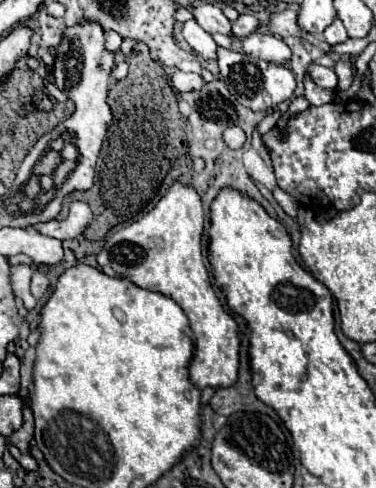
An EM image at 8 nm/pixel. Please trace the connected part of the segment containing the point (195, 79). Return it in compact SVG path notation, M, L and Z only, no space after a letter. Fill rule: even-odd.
M174 72L172 84L178 92L190 92L190 90L200 90L204 86L204 80L200 74L188 74L188 72Z

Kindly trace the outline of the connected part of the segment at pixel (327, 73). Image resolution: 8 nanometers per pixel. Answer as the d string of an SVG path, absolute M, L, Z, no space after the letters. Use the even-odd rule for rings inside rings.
M310 64L308 66L308 74L312 76L312 80L318 86L322 86L326 90L332 90L332 92L338 90L338 76L336 76L336 72L332 68L324 68L324 66L318 66L318 64Z

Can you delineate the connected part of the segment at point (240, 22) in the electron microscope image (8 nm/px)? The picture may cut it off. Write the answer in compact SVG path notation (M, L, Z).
M242 14L242 16L234 22L234 26L232 26L234 36L240 36L240 38L250 36L250 34L252 34L252 32L256 32L258 28L260 28L258 18L256 18L256 16L250 16L250 14Z

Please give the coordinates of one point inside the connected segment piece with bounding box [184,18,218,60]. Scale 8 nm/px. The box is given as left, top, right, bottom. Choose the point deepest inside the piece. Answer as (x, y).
(200, 41)

